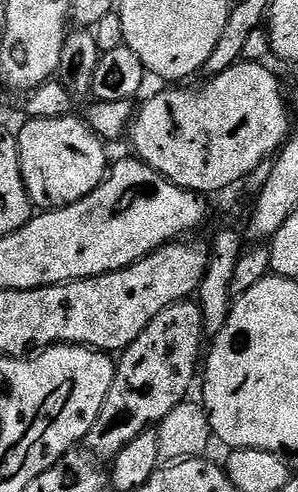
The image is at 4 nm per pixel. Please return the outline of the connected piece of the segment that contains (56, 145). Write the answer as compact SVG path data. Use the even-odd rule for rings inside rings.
M73 114L63 116L42 116L40 118L26 119L21 132L17 136L19 158L21 159L21 173L25 189L29 195L29 203L37 210L52 210L66 208L91 194L101 185L107 175L111 160L105 157L106 141L102 140L86 123L84 119L76 120Z

